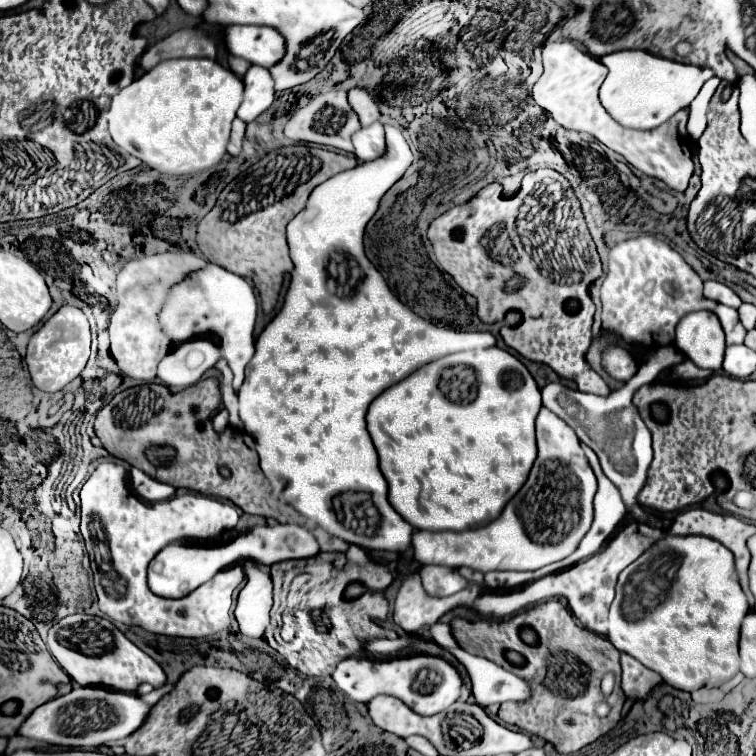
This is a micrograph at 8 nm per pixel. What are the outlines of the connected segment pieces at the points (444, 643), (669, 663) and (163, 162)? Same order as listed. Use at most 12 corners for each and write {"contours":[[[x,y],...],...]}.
{"contours":[[[437,622],[429,628],[441,648],[459,648],[451,626]],[[669,536],[629,564],[609,642],[685,692],[739,672],[733,554]],[[165,60],[113,96],[109,134],[157,172],[225,156],[241,78]]]}

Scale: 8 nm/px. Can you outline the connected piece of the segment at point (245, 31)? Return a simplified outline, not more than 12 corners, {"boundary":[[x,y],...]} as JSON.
{"boundary":[[227,26],[231,54],[275,66],[287,40],[271,26]]}

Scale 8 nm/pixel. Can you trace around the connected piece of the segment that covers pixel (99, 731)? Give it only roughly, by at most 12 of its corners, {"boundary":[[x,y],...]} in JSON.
{"boundary":[[73,686],[17,728],[67,748],[135,732],[151,706],[137,694]]}

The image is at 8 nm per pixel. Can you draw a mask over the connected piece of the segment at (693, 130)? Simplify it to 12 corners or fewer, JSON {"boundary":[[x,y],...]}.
{"boundary":[[719,78],[705,82],[691,104],[687,130],[693,140],[707,128],[707,106]]}

